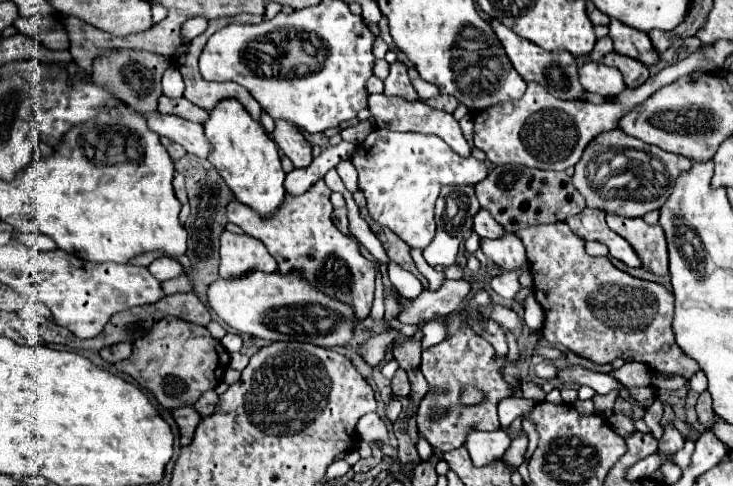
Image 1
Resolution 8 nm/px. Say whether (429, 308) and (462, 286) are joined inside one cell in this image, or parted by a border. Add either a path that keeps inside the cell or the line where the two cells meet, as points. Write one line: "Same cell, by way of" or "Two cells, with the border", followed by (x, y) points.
Same cell, by way of (442, 294)

